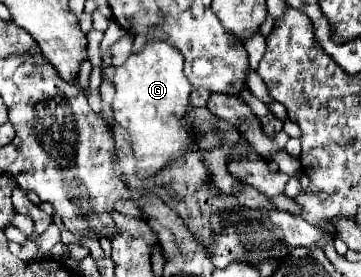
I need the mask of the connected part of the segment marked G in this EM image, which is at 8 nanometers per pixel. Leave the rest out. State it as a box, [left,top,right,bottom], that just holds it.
[112,41,198,177]

